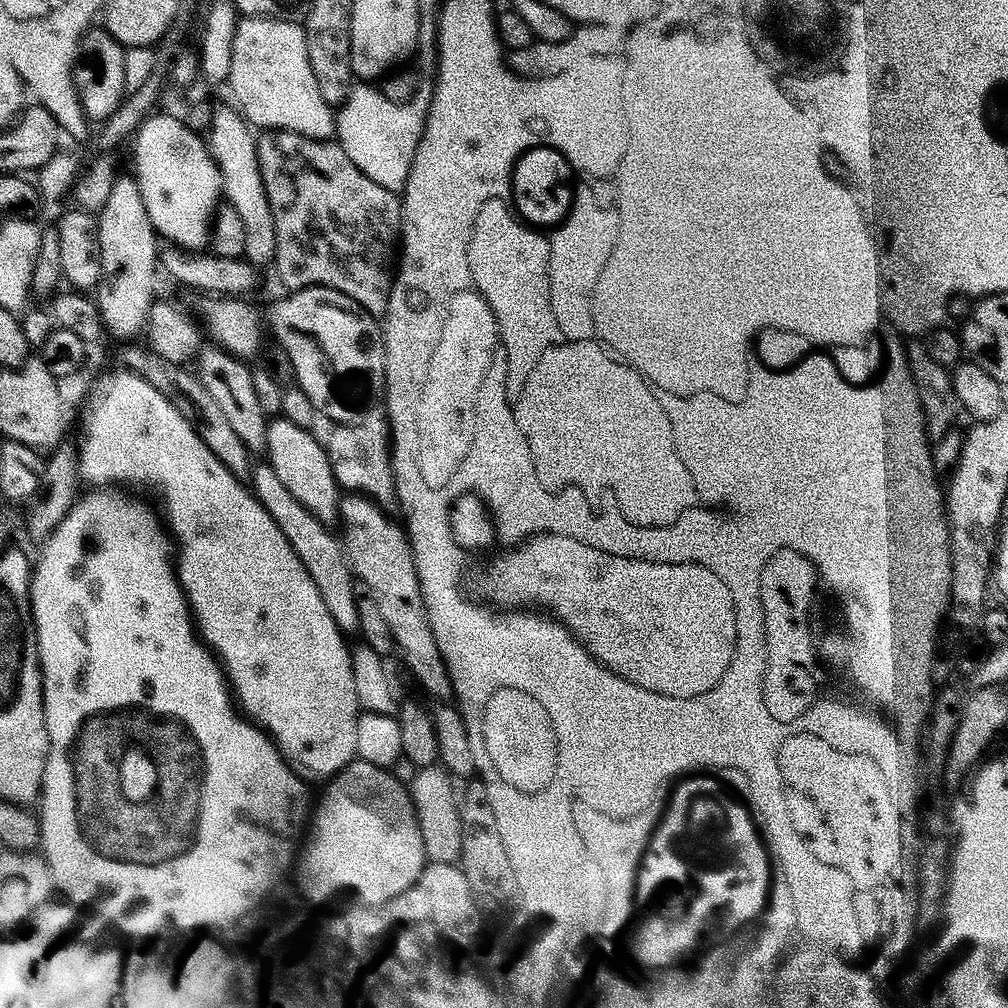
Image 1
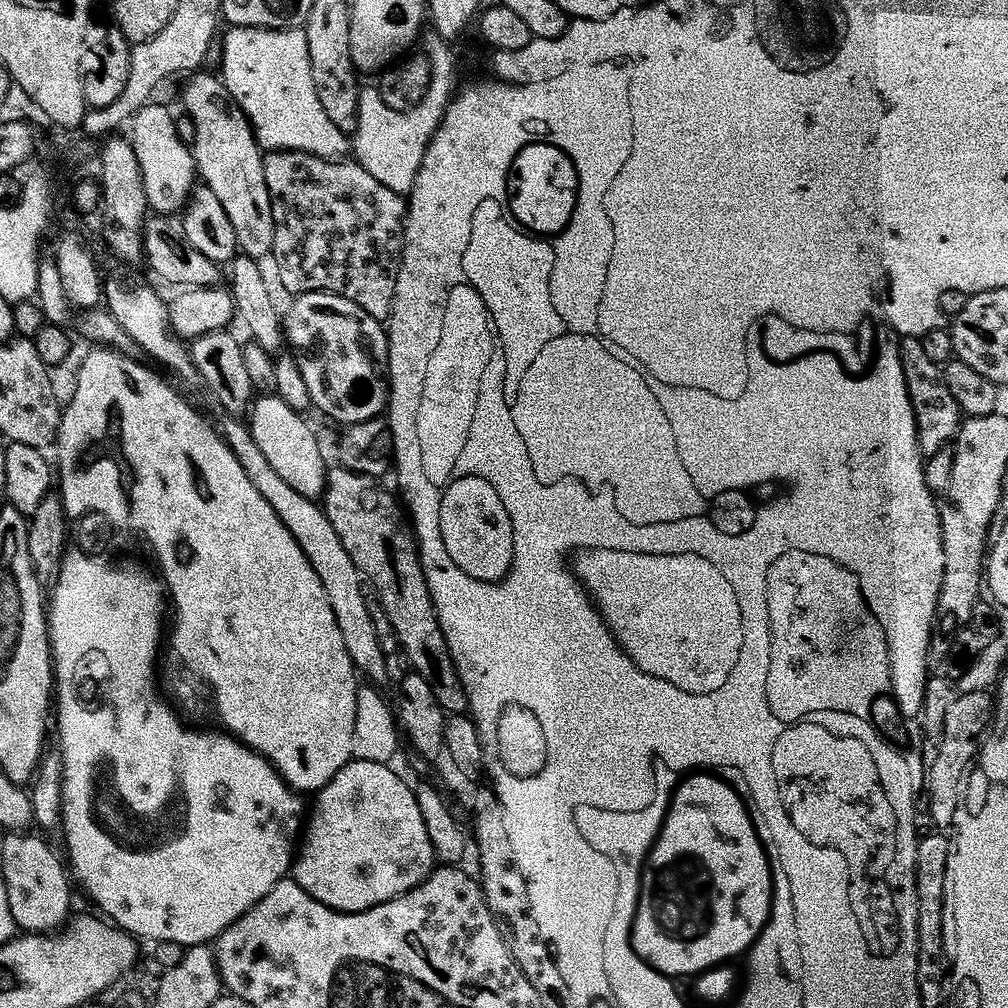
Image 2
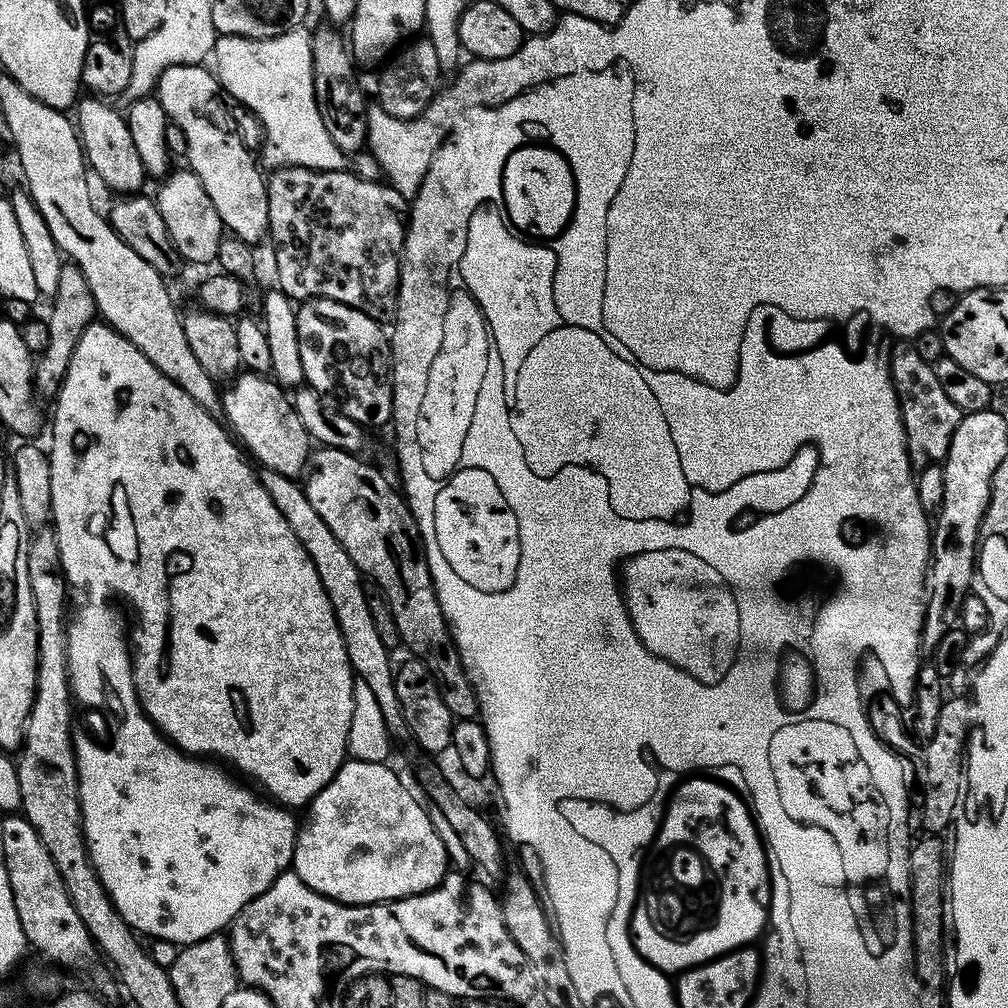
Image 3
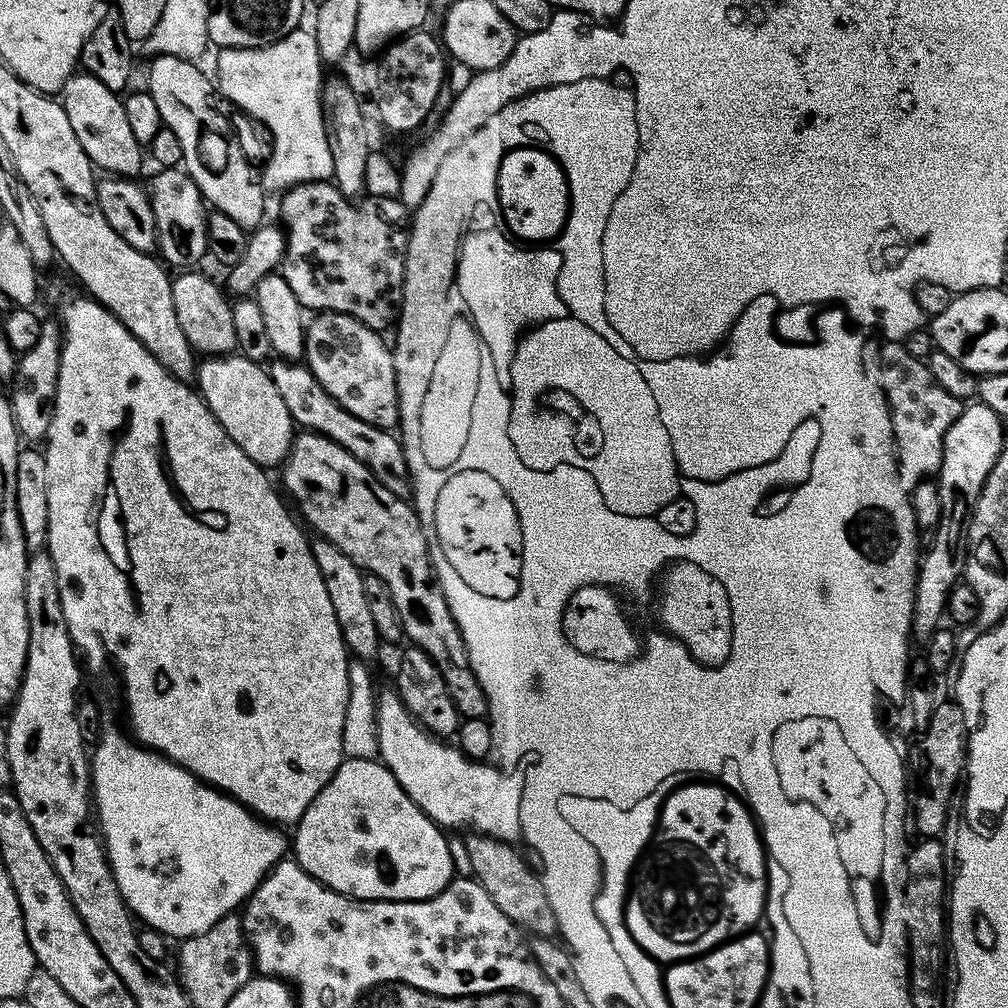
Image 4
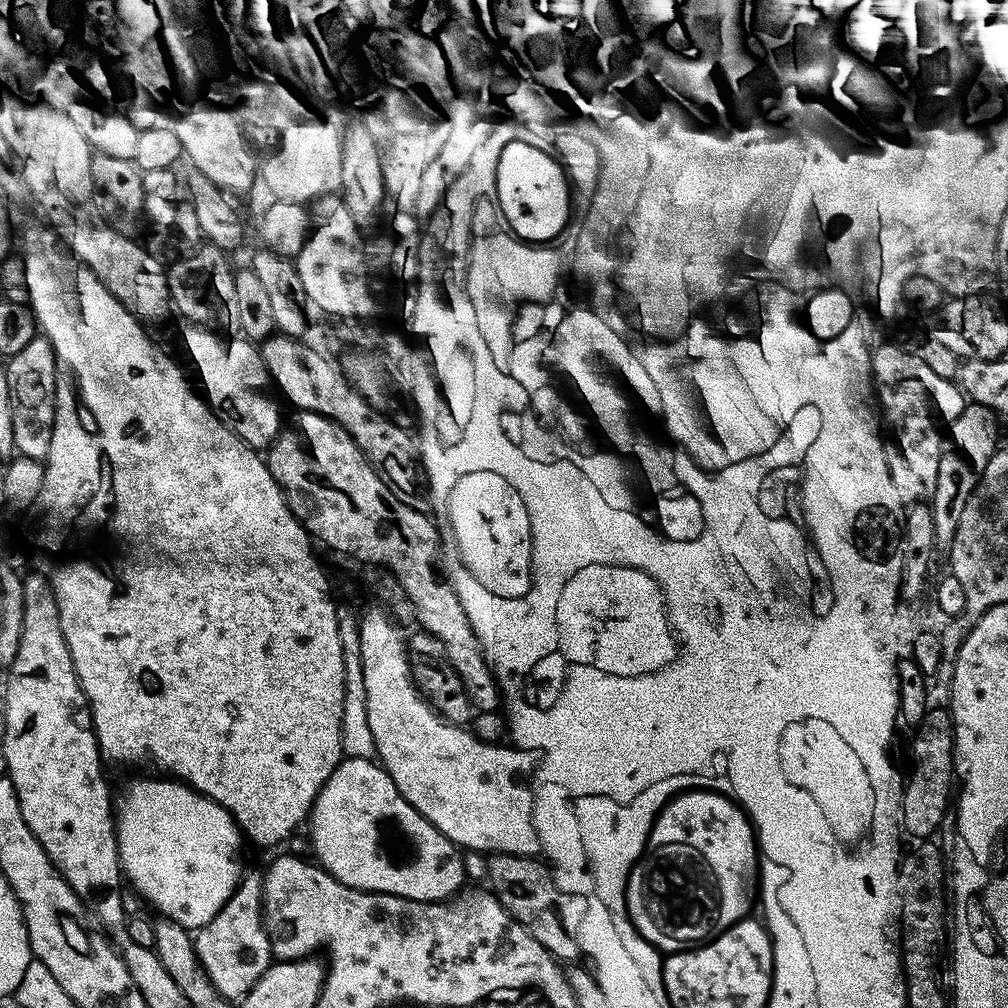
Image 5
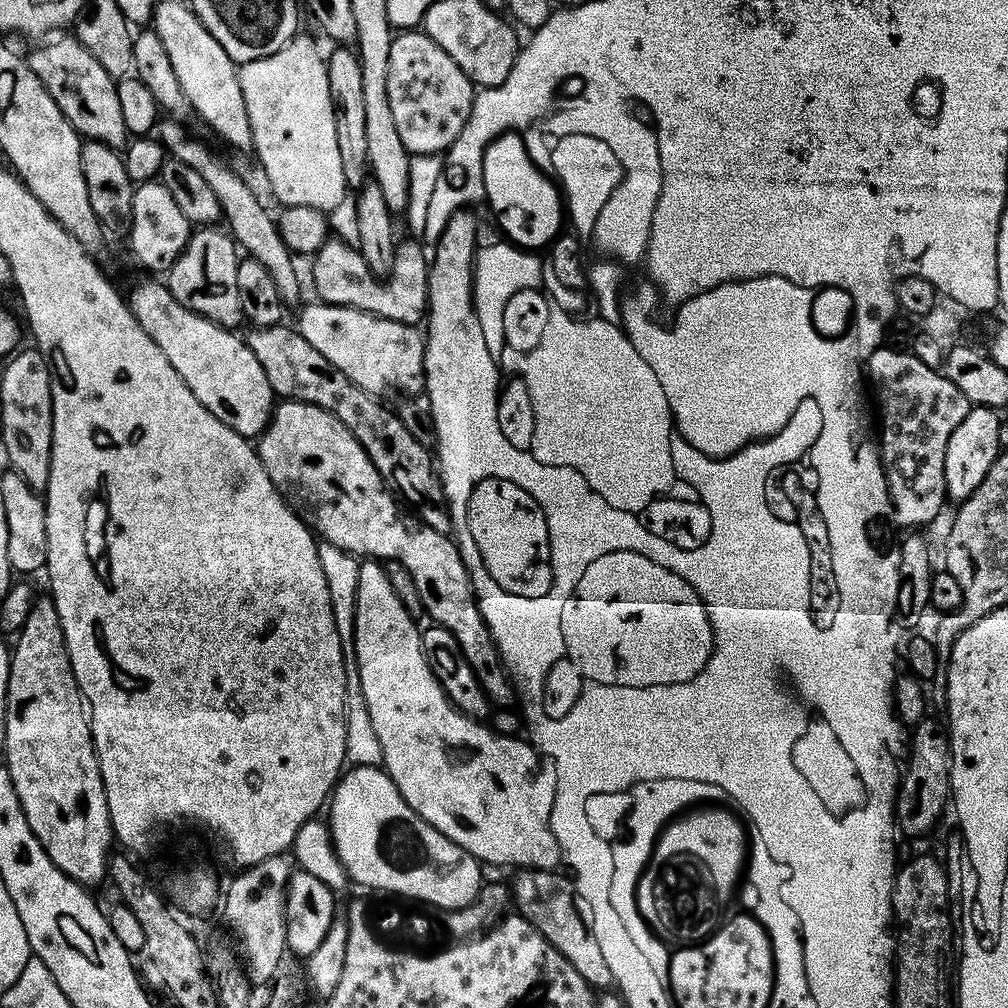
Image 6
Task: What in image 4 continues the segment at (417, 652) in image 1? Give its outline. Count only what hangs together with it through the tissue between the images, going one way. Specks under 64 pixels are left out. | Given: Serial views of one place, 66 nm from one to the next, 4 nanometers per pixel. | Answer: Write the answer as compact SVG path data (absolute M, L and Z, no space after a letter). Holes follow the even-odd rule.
M304 430L293 439L292 451L282 465L282 471L283 491L288 491L292 495L291 503L300 507L299 515L302 518L304 515L305 520L320 531L317 533L321 537L338 546L338 550L342 550L342 554L346 554L346 558L353 560L365 573L382 578L382 582L390 590L390 598L394 598L394 606L398 606L405 637L436 663L461 717L464 720L485 719L488 714L486 694L482 692L482 686L478 686L474 670L470 670L470 658L466 654L464 639L450 614L444 592L434 579L432 552L428 548L428 539L416 516L415 507L405 497L390 494L390 490L386 490L386 486L378 482L376 475L361 460L318 432Z

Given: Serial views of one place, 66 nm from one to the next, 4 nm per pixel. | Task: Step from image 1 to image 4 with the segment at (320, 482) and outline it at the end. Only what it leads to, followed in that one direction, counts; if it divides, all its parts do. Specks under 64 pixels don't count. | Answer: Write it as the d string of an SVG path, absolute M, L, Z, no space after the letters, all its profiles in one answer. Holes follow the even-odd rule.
M239 354L204 358L199 361L195 379L200 380L198 391L222 430L254 463L265 470L283 465L292 451L294 421L263 363Z

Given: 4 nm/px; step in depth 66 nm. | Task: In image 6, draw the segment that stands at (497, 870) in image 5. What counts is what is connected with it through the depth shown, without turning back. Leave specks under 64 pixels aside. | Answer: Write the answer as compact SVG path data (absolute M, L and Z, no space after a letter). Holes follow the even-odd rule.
M520 870L510 880L510 900L515 911L526 918L546 938L552 946L563 954L578 970L589 987L599 990L609 989L615 983L615 973L606 964L602 950L593 933L584 925L578 912L578 900L574 895L573 885L563 880L556 870Z

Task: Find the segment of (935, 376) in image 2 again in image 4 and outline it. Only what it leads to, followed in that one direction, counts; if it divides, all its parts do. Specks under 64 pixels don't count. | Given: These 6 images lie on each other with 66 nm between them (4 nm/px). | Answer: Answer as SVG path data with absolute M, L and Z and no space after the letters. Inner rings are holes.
M884 342L881 345L880 360L878 359L880 385L892 419L892 440L896 444L896 463L900 470L900 485L905 490L911 490L917 488L922 481L935 477L939 473L942 466L946 430L950 430L950 426L954 426L954 422L960 416L962 402L954 398L954 394L946 394L946 390L942 390L938 382L934 382L927 363L921 357L919 360L918 357L911 356L904 349L903 343Z

